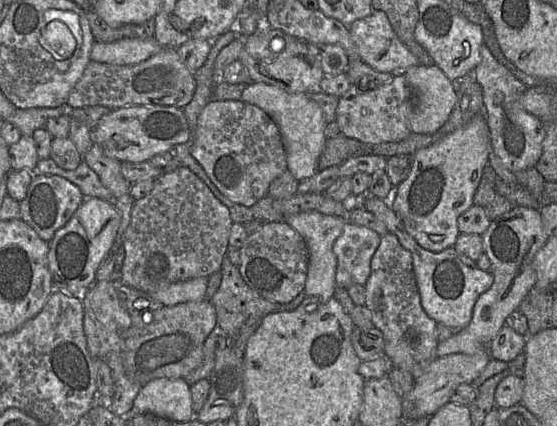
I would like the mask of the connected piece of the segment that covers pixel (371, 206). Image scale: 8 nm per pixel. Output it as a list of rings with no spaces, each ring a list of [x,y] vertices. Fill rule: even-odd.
[[[351,196],[349,200],[345,200],[343,203],[348,212],[351,212],[355,207],[362,207],[371,212],[385,224],[388,232],[398,237],[400,244],[411,253],[421,305],[428,316],[434,319],[437,324],[443,324],[453,331],[468,326],[477,299],[494,282],[491,273],[478,268],[474,260],[459,253],[455,247],[444,249],[441,252],[432,252],[421,247],[406,231],[402,221],[392,210],[390,199],[382,200],[371,196],[363,201],[362,197]]]

